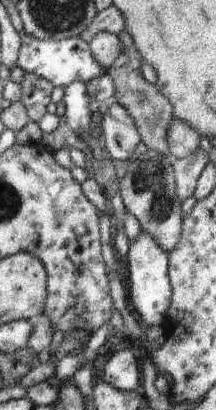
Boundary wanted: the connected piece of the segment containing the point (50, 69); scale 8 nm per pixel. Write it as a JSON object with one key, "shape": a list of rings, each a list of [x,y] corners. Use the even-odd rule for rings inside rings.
{"shape":[[[23,33],[23,44],[16,62],[27,73],[35,73],[38,77],[48,80],[55,88],[58,86],[67,88],[75,80],[83,80],[85,83],[99,78],[107,68],[99,66],[95,62],[89,43],[81,37],[71,37],[63,40],[39,40]]]}

